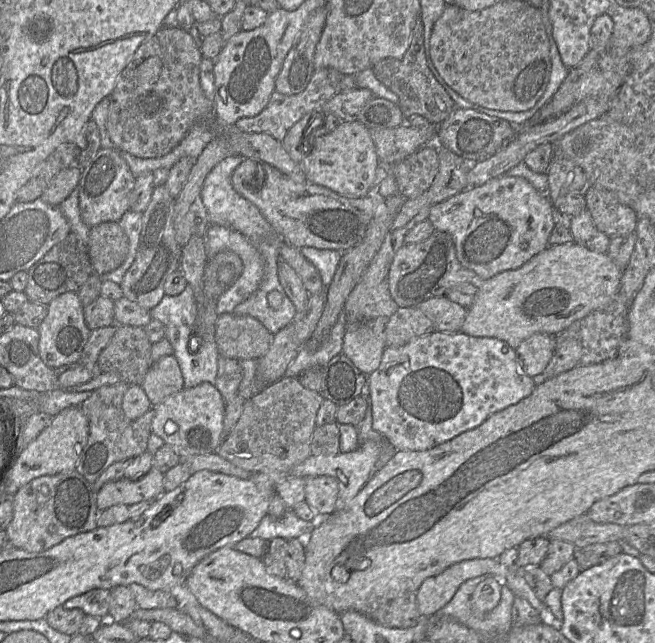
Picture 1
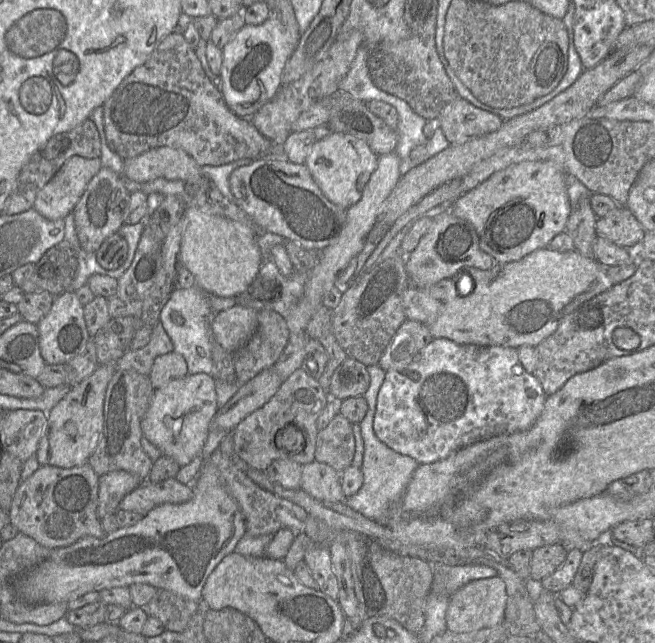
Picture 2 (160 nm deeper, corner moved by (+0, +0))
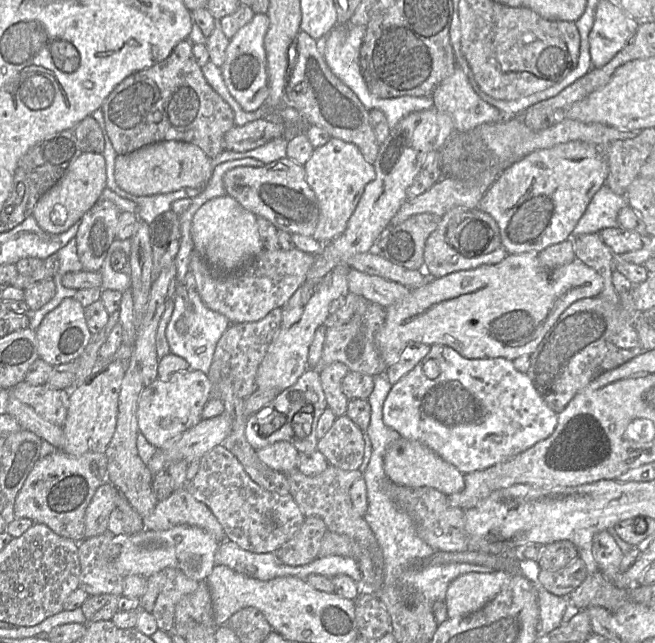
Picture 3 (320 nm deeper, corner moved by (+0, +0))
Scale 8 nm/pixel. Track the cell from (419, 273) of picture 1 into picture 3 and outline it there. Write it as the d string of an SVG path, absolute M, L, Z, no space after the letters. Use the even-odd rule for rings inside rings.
M454 208L441 217L424 249L424 272L430 278L469 270L484 264L498 264L508 255L502 245L495 219L480 209Z

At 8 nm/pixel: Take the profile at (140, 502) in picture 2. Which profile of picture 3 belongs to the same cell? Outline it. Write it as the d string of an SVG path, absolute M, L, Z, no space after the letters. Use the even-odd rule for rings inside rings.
M186 488L174 490L166 499L158 501L154 510L142 520L144 528L148 530L168 530L179 525L189 525L206 530L219 542L226 540L223 528L211 510L204 503L196 500Z

